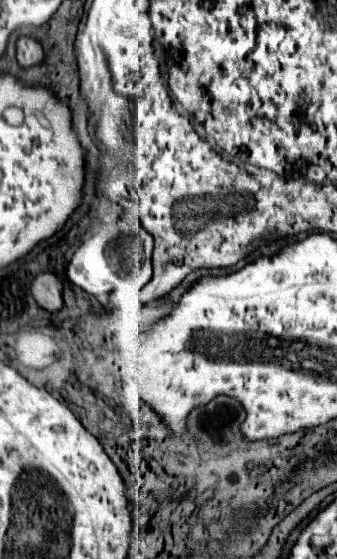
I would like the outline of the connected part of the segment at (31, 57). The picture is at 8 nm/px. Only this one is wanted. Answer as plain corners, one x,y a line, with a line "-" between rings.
18,38
18,64
22,68
32,68
44,62
42,46
32,38

